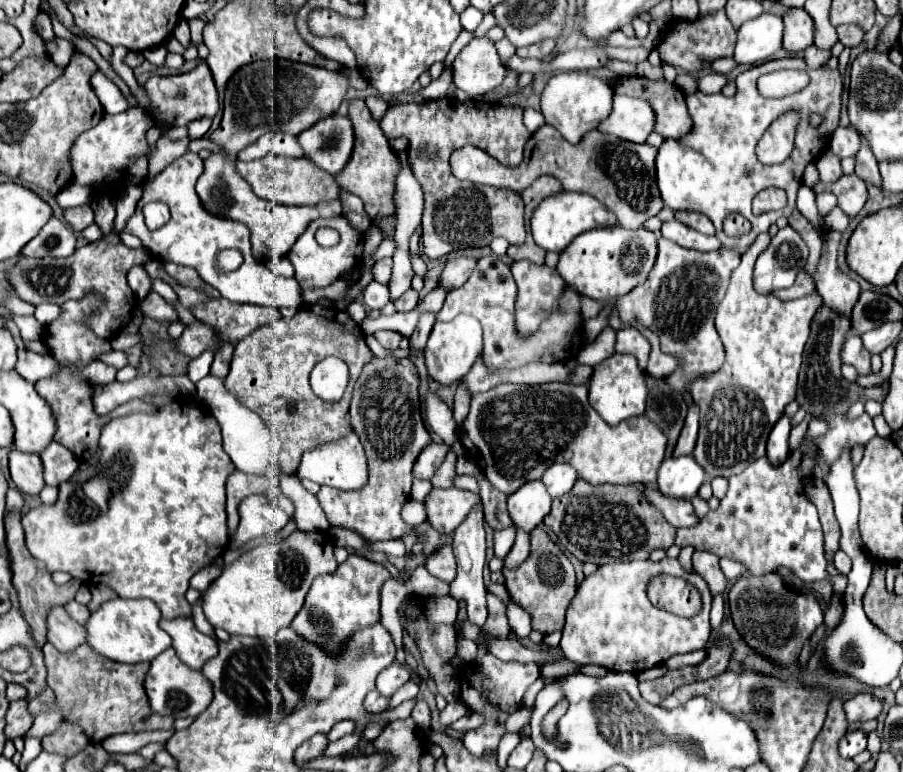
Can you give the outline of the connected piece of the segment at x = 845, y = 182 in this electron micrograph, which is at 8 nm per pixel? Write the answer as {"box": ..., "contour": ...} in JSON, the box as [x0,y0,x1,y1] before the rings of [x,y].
{"box":[812,174,868,218],"contour":[[[852,174],[852,176],[842,176],[840,180],[836,180],[836,182],[832,182],[832,184],[819,182],[812,190],[816,195],[821,193],[821,191],[832,192],[832,194],[838,198],[838,206],[840,206],[850,218],[854,218],[854,216],[862,210],[866,198],[868,198],[866,184],[864,184],[856,174]]]}

